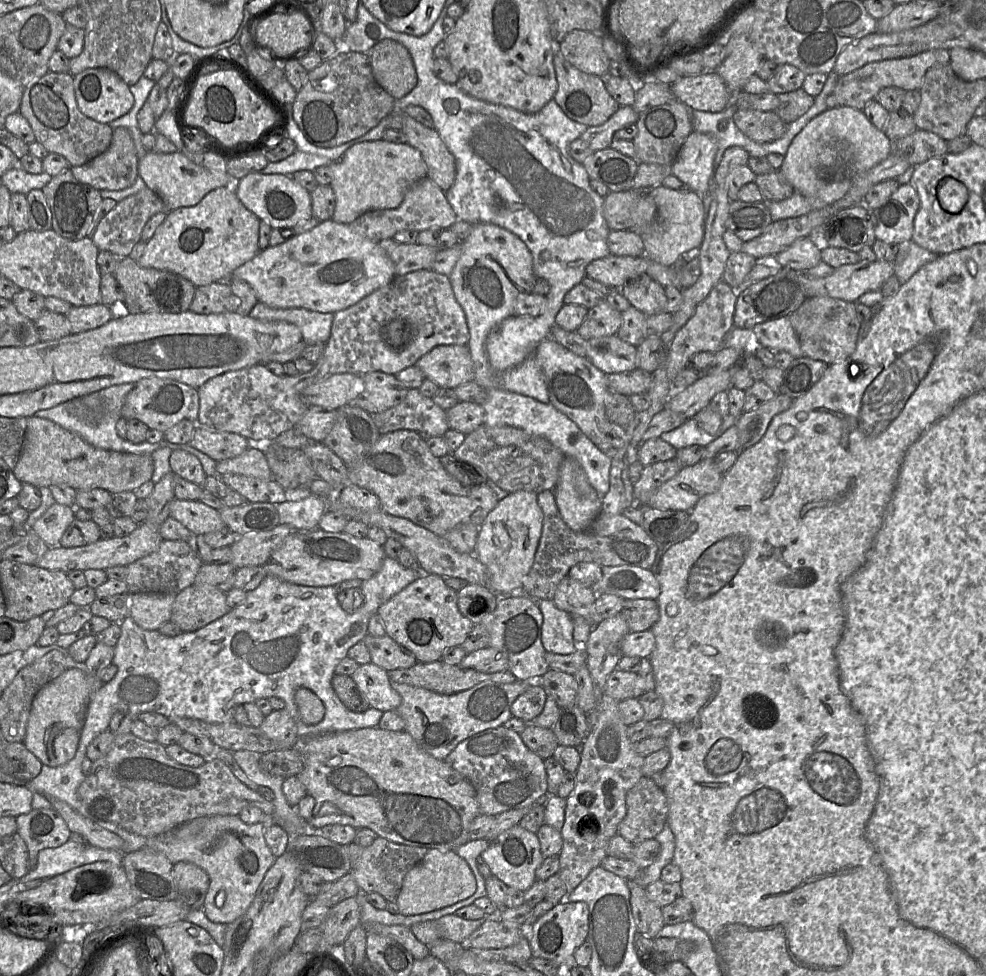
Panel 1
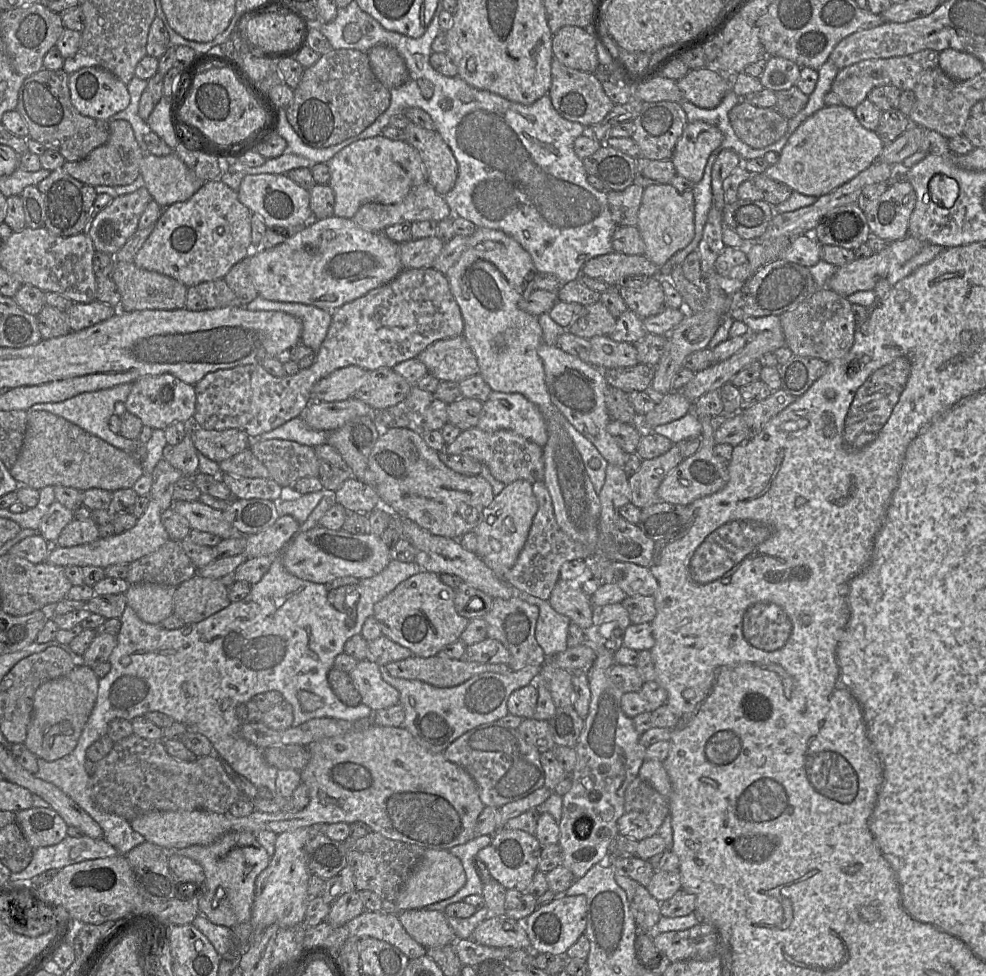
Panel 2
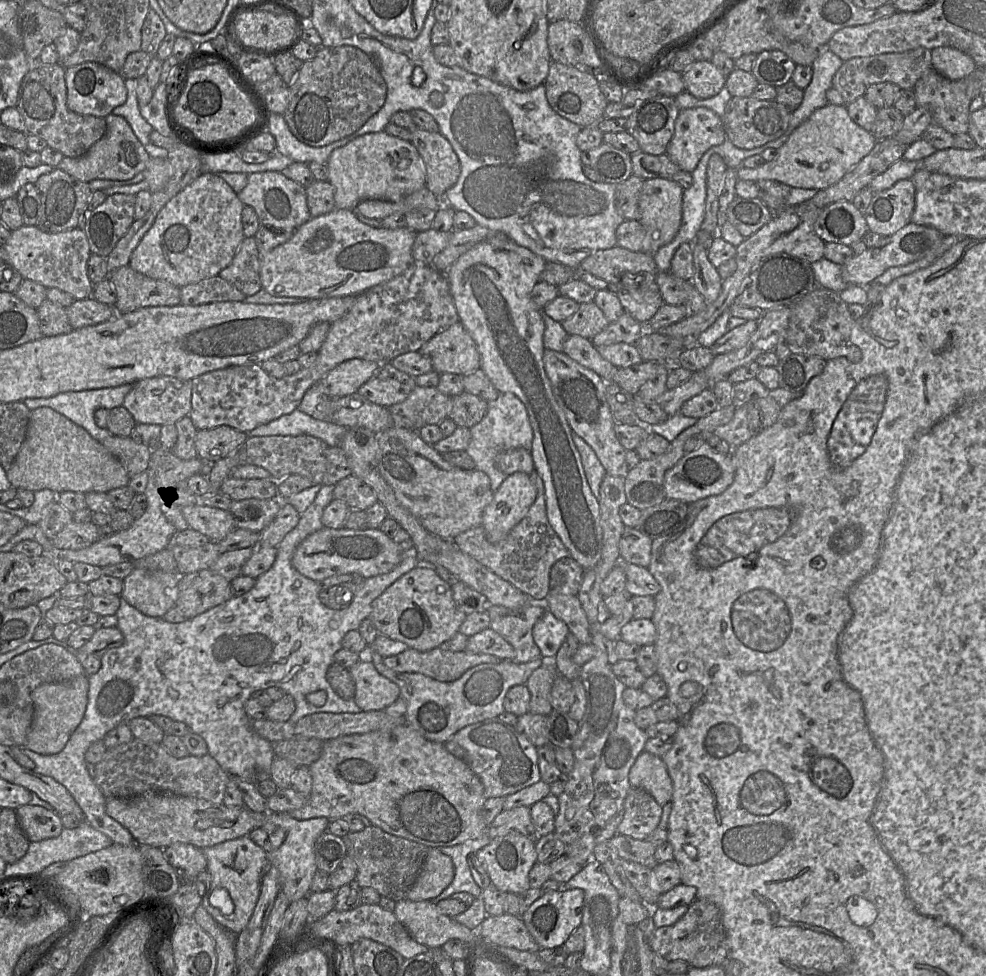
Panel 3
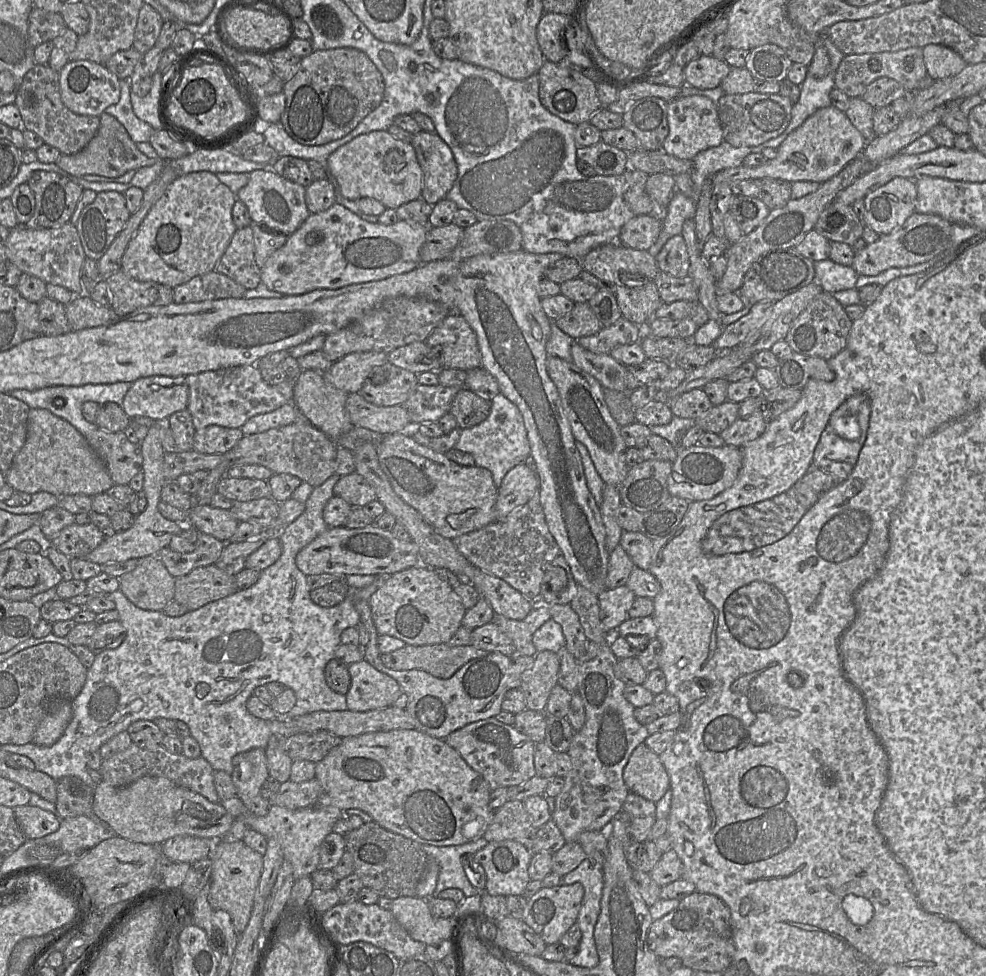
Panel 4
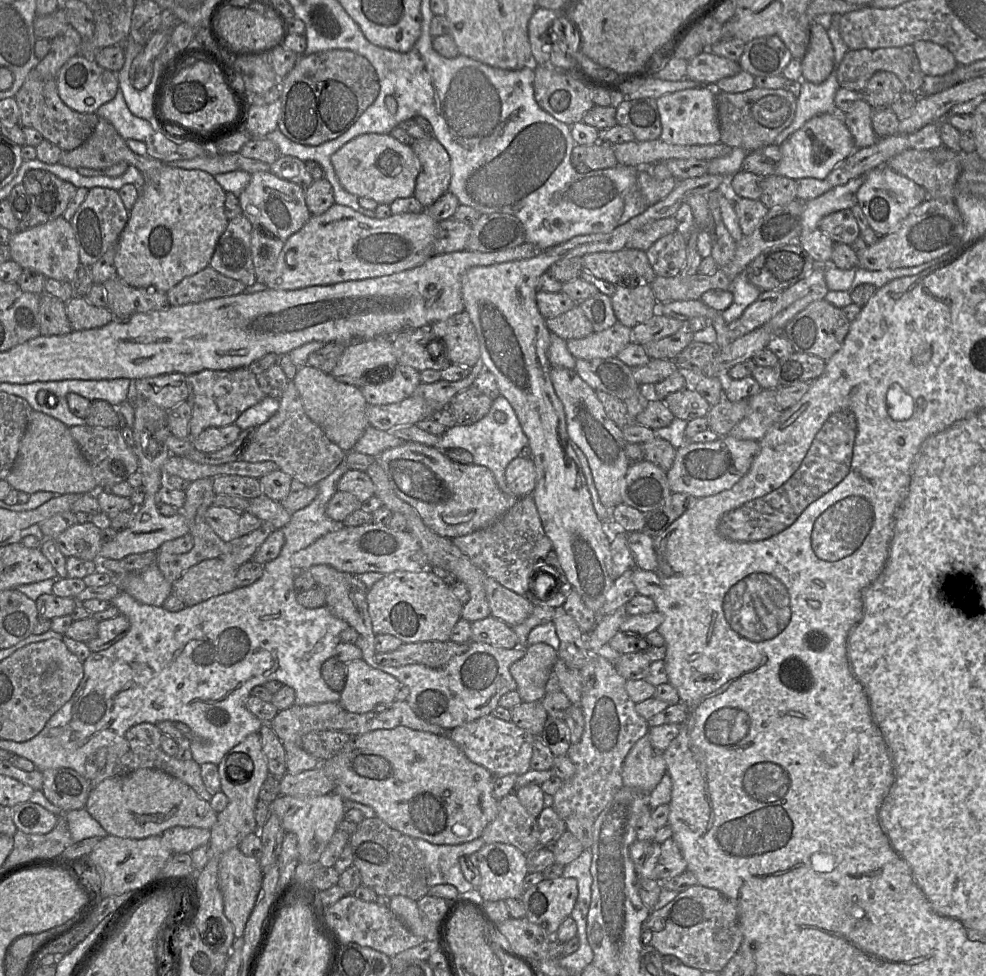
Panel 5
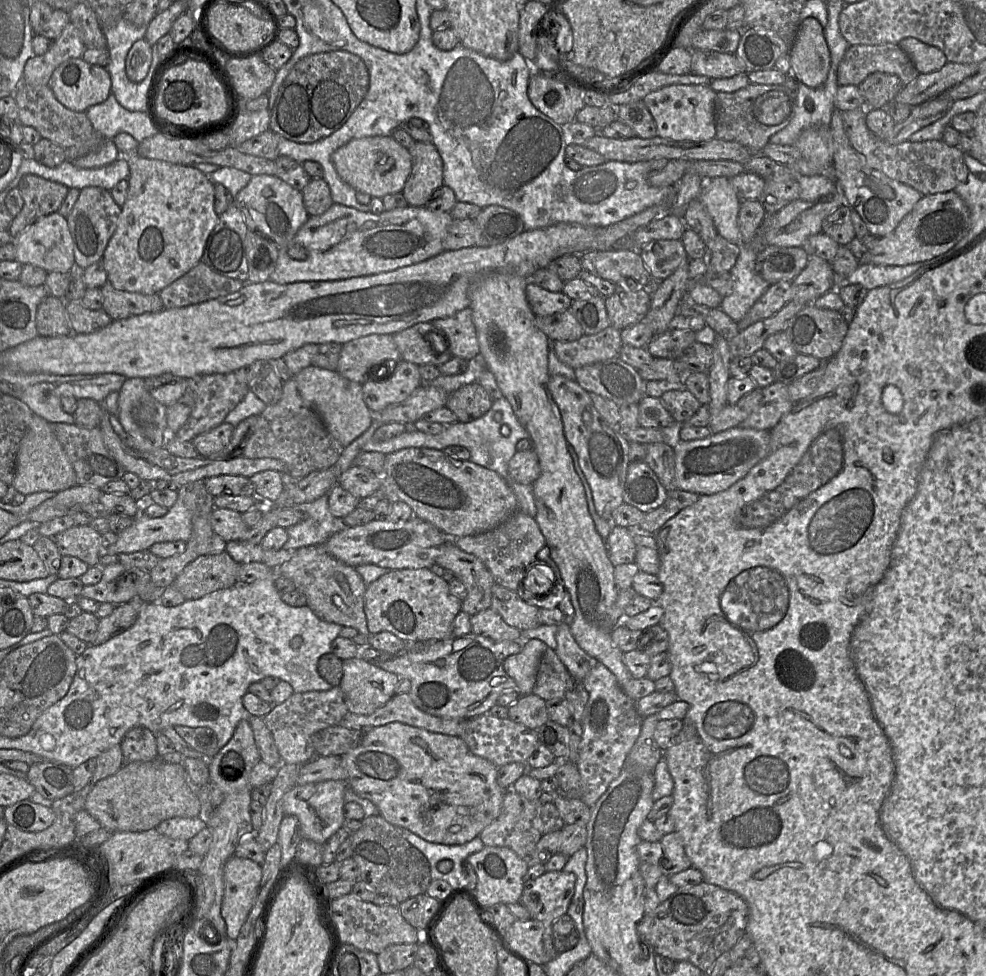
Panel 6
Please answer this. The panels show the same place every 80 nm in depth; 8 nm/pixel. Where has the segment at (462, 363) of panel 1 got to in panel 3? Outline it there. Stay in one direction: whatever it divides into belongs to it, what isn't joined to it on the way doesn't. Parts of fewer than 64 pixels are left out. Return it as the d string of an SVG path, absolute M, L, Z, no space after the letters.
M460 321L434 335L419 352L431 359L438 374L465 376L481 368L476 344Z

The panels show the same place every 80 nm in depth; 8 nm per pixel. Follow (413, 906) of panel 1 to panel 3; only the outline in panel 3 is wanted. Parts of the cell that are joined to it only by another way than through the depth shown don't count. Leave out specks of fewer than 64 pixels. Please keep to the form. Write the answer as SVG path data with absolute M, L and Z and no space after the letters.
M431 848L422 871L406 898L411 901L433 900L451 884L454 875L452 859L437 848Z

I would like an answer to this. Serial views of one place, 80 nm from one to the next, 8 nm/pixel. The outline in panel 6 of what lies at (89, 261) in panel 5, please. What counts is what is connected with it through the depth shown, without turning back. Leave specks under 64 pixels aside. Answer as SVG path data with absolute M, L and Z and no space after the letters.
M88 186L80 190L67 224L73 240L75 266L85 269L103 257L105 248L114 234L121 207L116 204L110 191L96 186Z

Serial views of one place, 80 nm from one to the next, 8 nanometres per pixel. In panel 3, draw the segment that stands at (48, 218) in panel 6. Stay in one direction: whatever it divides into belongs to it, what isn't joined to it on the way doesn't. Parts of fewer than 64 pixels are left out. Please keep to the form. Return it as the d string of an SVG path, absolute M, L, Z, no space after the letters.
M23 225L11 231L3 247L6 252L6 263L18 270L24 279L38 282L46 288L58 288L72 295L75 300L92 296L94 285L87 273L87 262L91 251L81 228L49 233L36 226Z

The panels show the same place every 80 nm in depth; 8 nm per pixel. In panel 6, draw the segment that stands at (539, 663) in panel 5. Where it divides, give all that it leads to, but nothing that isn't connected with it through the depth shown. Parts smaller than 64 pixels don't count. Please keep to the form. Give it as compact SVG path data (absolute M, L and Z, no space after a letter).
M537 639L522 644L520 653L504 660L504 670L516 682L519 694L528 695L533 692L539 663L548 646Z

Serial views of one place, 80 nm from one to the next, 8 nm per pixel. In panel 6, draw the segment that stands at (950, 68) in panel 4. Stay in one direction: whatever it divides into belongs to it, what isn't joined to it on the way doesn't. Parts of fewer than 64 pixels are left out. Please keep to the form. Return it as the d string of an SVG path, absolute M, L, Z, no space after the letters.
M904 38L897 45L910 57L919 73L938 71L948 62L942 50L918 39Z

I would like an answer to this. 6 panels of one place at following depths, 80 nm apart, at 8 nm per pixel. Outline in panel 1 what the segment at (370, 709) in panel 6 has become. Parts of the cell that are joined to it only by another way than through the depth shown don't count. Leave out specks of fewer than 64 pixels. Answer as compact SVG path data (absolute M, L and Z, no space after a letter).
M371 661L359 664L351 677L371 707L384 712L400 705L401 696L390 685L389 673L381 666Z

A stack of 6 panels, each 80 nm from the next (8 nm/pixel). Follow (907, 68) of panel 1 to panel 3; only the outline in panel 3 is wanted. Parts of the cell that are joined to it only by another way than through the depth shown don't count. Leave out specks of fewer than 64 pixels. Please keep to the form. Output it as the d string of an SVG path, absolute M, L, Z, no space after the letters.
M918 47L901 53L884 53L868 57L855 57L844 61L832 80L836 89L845 101L845 105L864 96L867 88L876 83L891 82L901 90L913 89L918 79L927 70L932 69L931 50Z

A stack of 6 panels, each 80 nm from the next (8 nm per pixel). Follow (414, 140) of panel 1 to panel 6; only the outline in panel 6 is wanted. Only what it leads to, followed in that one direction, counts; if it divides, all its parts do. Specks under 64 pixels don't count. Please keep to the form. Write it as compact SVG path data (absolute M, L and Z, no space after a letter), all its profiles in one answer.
M416 142L408 151L412 168L401 194L410 206L426 206L443 185L442 159L431 142Z

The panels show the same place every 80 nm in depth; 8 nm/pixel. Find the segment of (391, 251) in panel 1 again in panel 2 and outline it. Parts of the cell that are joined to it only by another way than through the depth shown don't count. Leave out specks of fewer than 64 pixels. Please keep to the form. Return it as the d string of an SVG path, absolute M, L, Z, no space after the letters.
M437 238L412 239L400 244L400 259L404 269L432 268L435 258L444 247Z

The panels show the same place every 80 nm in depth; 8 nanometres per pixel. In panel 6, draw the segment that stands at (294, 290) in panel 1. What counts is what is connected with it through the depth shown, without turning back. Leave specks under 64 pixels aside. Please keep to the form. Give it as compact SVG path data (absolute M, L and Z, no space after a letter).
M333 203L323 214L309 216L293 238L295 245L306 250L306 259L295 260L287 254L286 248L279 248L276 265L269 280L277 284L304 281L335 281L389 272L409 266L434 257L444 251L443 239L452 221L453 218L450 212L433 212L426 206L415 207L408 205L403 208L385 210L380 214L373 214Z

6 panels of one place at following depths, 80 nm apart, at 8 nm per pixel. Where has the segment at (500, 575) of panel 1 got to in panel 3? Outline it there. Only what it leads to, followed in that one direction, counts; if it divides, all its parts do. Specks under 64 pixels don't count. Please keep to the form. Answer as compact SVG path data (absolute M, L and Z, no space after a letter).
M515 472L507 476L483 513L481 525L487 539L490 542L504 539L526 516L536 496L537 491L529 474Z

